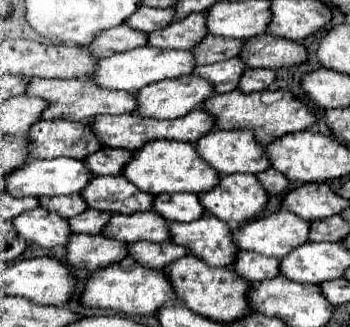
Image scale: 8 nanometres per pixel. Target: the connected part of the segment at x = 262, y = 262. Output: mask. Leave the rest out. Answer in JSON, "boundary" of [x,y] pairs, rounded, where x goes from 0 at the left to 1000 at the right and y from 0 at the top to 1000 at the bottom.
{"boundary":[[[680,771],[657,820],[709,862],[749,862],[794,844],[800,789],[766,789],[737,771]]]}

